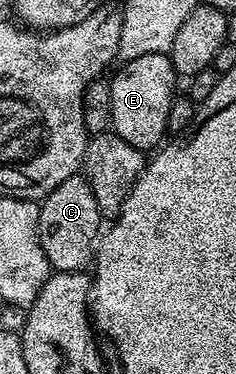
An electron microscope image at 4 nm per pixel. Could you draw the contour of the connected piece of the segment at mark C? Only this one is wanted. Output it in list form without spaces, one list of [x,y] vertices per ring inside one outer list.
[[[81,176],[58,182],[46,198],[40,199],[39,205],[39,240],[50,267],[57,272],[84,271],[85,265],[94,261],[95,247],[103,230],[99,204],[95,204],[95,192],[91,192],[89,183]]]

